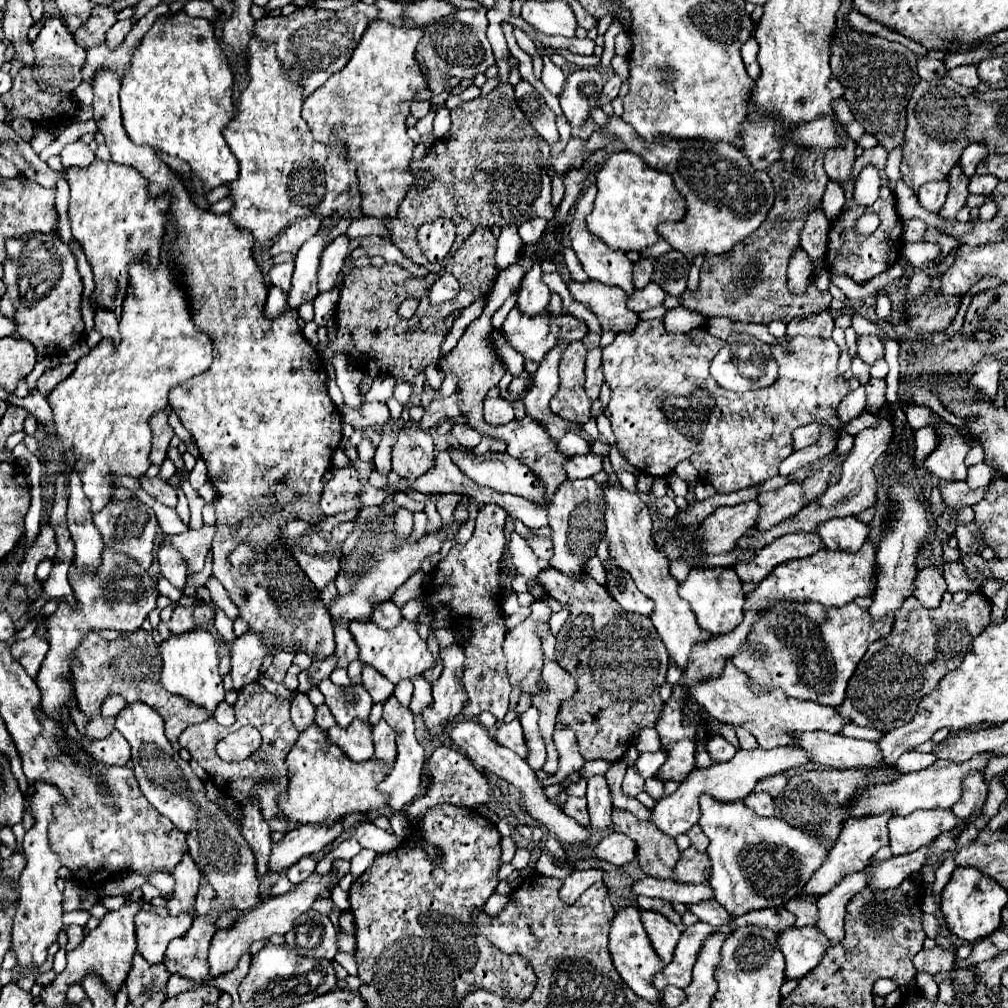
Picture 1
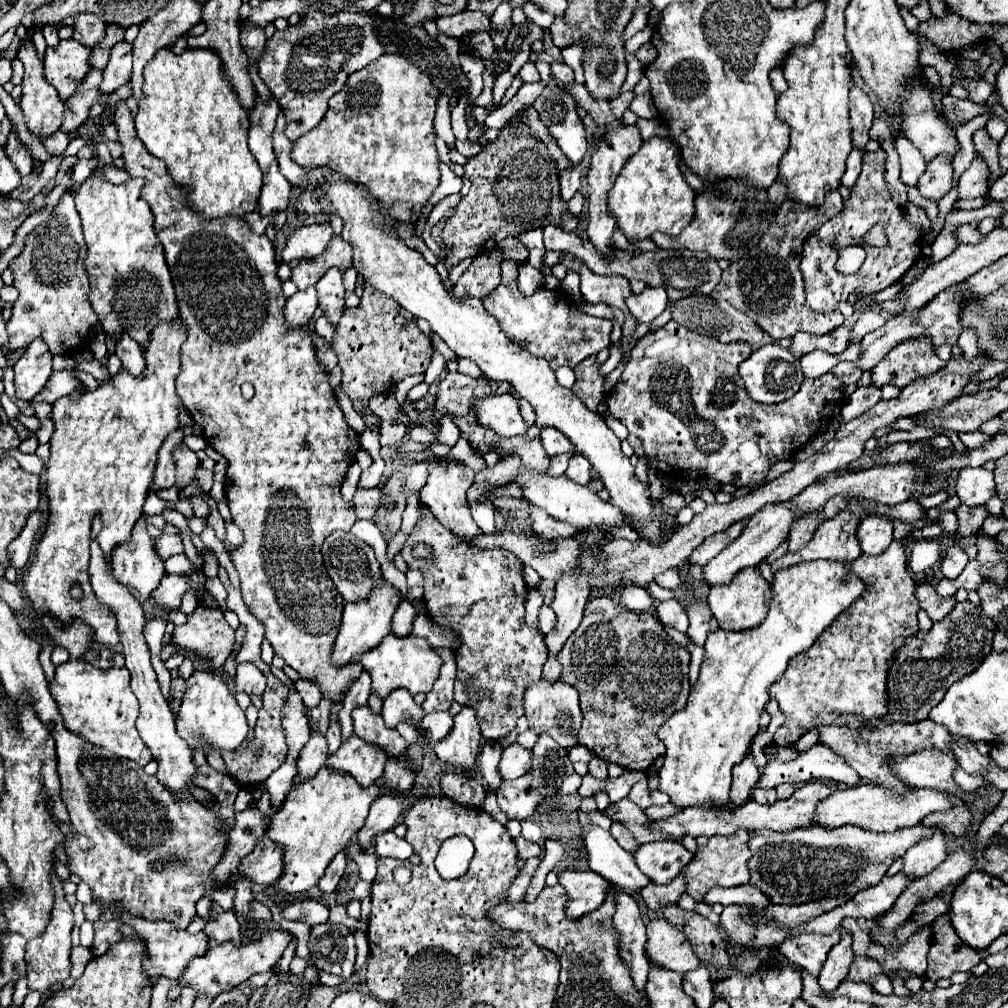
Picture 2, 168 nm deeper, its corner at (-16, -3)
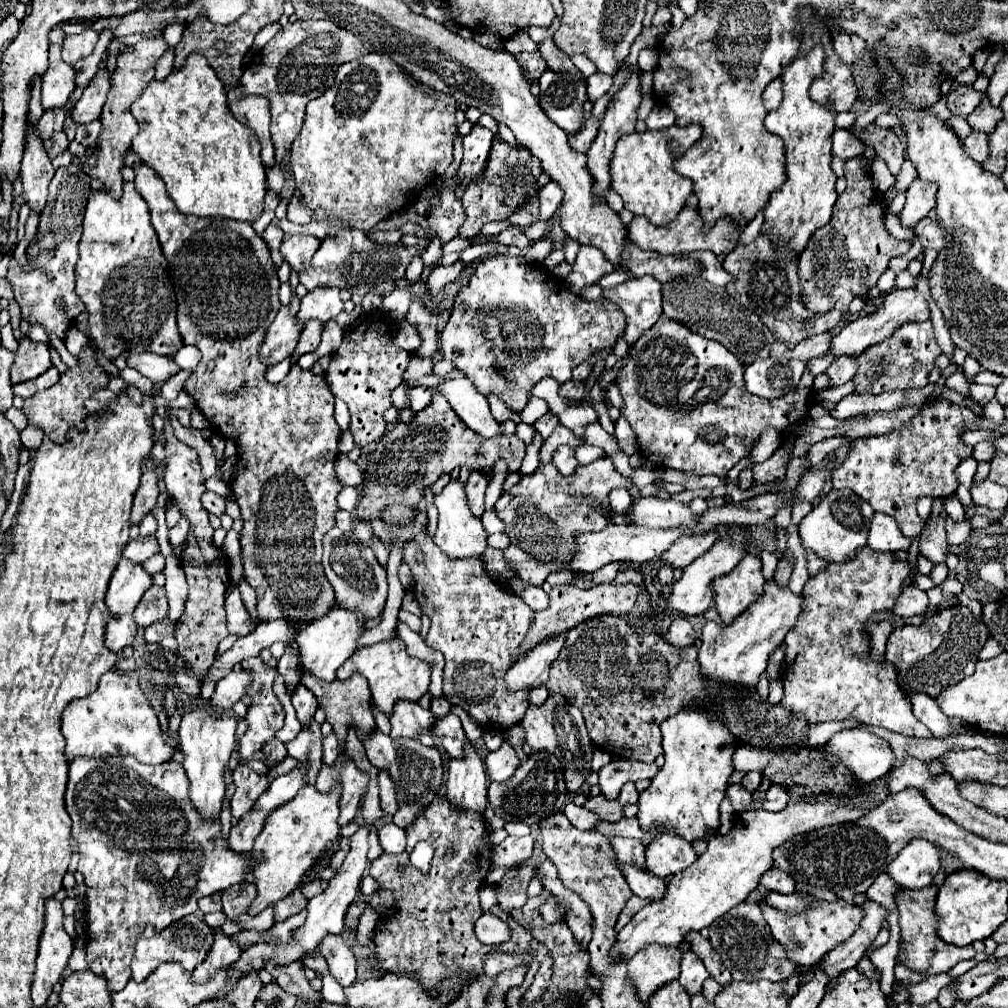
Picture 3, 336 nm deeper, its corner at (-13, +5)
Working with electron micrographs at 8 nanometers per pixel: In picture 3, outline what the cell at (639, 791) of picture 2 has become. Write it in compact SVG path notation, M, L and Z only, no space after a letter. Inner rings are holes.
M627 783L627 785L621 789L619 801L621 801L623 805L629 805L629 803L637 803L637 799L639 799L639 793L637 793L635 785L633 785L633 783Z

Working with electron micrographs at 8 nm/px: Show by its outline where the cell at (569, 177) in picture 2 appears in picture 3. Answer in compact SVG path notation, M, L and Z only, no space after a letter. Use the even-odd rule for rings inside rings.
M551 181L543 189L539 189L539 199L541 199L539 219L547 221L559 209L561 199L563 199L563 191L561 191L561 187L555 181Z

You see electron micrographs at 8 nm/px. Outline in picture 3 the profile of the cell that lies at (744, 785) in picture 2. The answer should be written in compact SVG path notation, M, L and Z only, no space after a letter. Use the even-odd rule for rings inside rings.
M741 785L729 787L727 789L727 797L729 797L729 801L731 801L735 811L737 809L745 809L745 805L749 805L749 801L751 801L751 793L747 789L743 789Z

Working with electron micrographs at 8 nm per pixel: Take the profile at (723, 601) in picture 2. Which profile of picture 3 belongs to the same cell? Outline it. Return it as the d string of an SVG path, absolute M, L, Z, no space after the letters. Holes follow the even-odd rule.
M745 553L737 567L725 577L713 581L715 609L725 625L733 623L763 593L765 579L761 575L761 557Z

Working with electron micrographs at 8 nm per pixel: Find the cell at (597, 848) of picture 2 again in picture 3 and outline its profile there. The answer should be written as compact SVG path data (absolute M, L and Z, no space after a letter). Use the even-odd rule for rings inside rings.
M619 865L619 867L625 873L633 895L641 899L651 899L651 901L661 901L661 897L665 897L667 885L661 877L639 867L631 867L631 865Z

